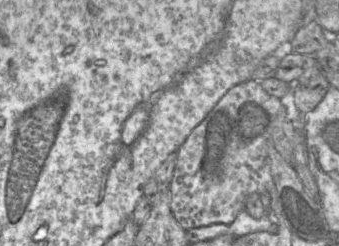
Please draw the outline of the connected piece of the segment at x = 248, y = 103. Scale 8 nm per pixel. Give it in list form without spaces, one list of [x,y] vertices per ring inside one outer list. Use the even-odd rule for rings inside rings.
[[[245,81],[230,88],[208,115],[191,131],[177,150],[177,160],[169,185],[170,208],[178,224],[185,230],[215,223],[230,225],[244,209],[245,200],[253,193],[272,192],[268,148],[283,107],[281,100],[268,94],[258,81]]]

